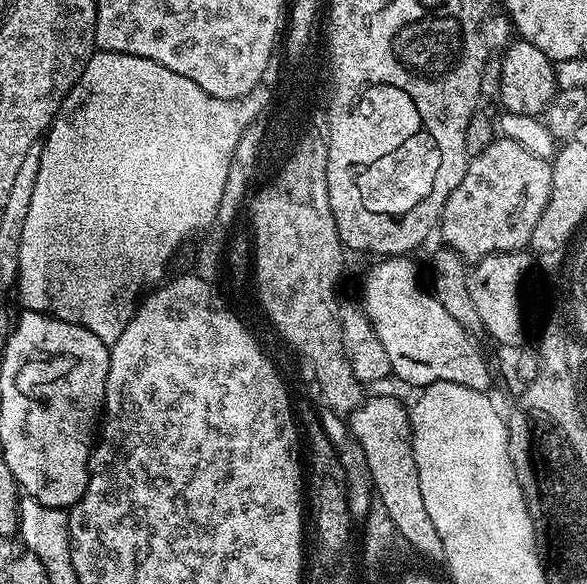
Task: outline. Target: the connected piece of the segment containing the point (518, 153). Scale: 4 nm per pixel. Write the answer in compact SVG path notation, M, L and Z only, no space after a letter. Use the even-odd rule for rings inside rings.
M495 138L489 147L467 161L467 173L461 186L453 190L443 207L443 219L438 231L443 232L444 245L450 246L468 262L478 262L498 252L526 249L533 232L551 198L551 164L531 153L525 146L506 138Z

